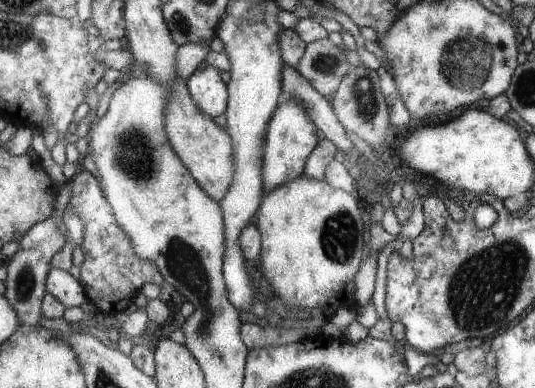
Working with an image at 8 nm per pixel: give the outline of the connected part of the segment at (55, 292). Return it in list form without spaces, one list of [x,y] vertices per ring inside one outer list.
[[[53,268],[46,280],[46,290],[52,294],[64,307],[84,307],[89,304],[85,288],[75,280],[68,271]]]

